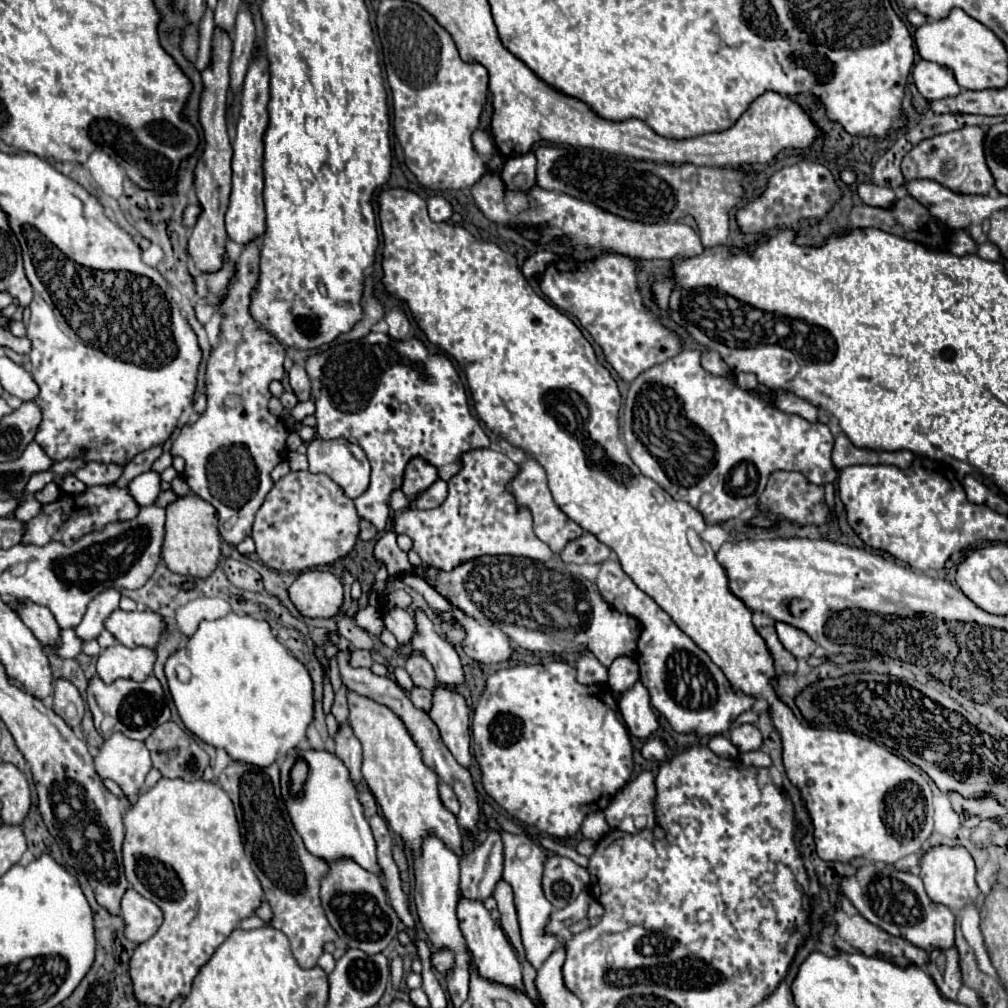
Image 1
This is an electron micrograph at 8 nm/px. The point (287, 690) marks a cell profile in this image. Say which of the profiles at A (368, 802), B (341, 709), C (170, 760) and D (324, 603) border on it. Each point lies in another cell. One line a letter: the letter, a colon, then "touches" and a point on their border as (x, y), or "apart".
A: apart
B: apart
C: touches (195, 736)
D: apart

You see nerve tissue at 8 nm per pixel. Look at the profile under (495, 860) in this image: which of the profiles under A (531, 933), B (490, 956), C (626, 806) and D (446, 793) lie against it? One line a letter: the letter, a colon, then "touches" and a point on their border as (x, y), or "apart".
A: touches (503, 853)
B: touches (471, 899)
C: apart
D: apart

